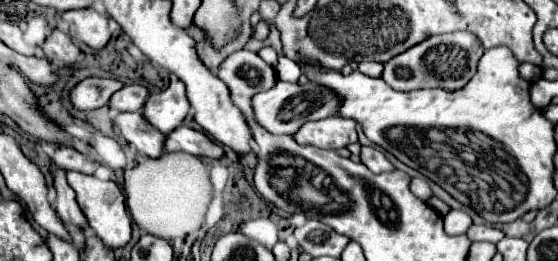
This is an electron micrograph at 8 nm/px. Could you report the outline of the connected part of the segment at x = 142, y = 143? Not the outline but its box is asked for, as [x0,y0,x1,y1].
[115,112,165,158]

